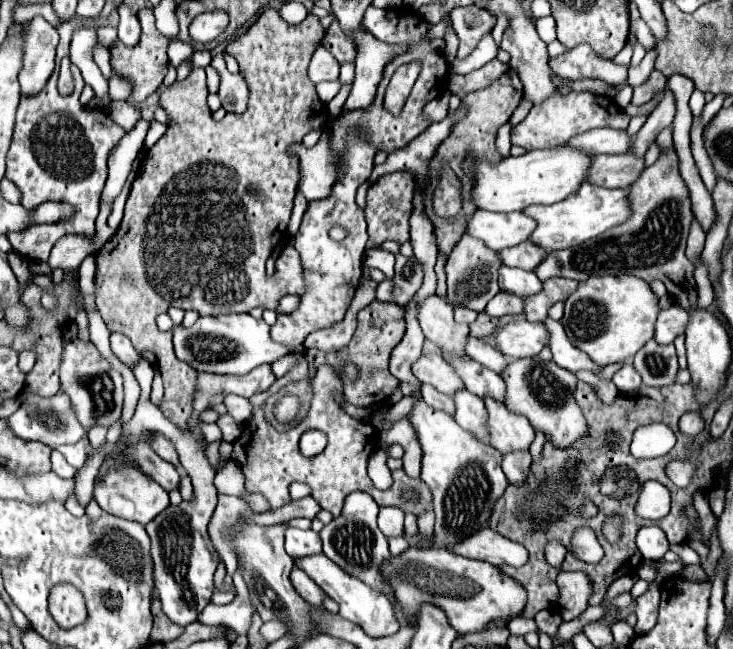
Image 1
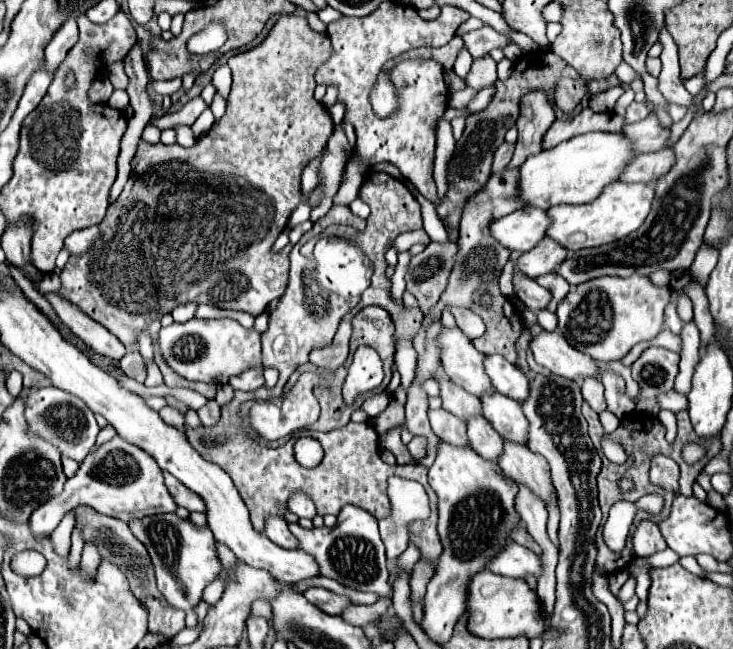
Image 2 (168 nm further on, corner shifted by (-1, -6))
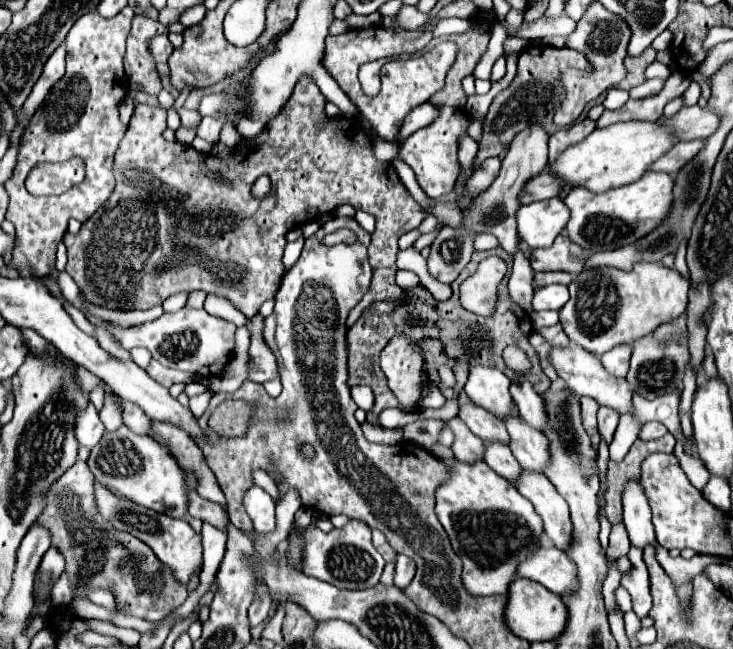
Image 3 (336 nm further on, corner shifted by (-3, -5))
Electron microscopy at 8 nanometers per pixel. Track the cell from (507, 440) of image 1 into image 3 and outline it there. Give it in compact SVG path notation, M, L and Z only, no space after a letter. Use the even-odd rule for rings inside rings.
M523 471L515 487L533 503L535 511L545 523L545 533L553 541L553 545L561 551L567 551L571 547L573 525L567 513L567 503L563 501L563 497L559 497L551 481L541 473Z

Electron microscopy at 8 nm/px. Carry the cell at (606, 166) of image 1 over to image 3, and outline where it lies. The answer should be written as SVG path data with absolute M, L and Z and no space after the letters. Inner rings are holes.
M695 139L695 141L681 141L677 143L669 153L663 155L663 159L655 161L651 165L651 171L665 171L665 173L679 173L679 169L689 163L705 145L705 139Z

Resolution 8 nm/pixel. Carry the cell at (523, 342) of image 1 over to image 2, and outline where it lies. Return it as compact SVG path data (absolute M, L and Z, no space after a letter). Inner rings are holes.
M541 332L539 336L533 336L529 342L529 350L541 366L549 368L557 376L579 382L587 376L599 374L597 362L569 346L569 342L565 342L559 332Z

